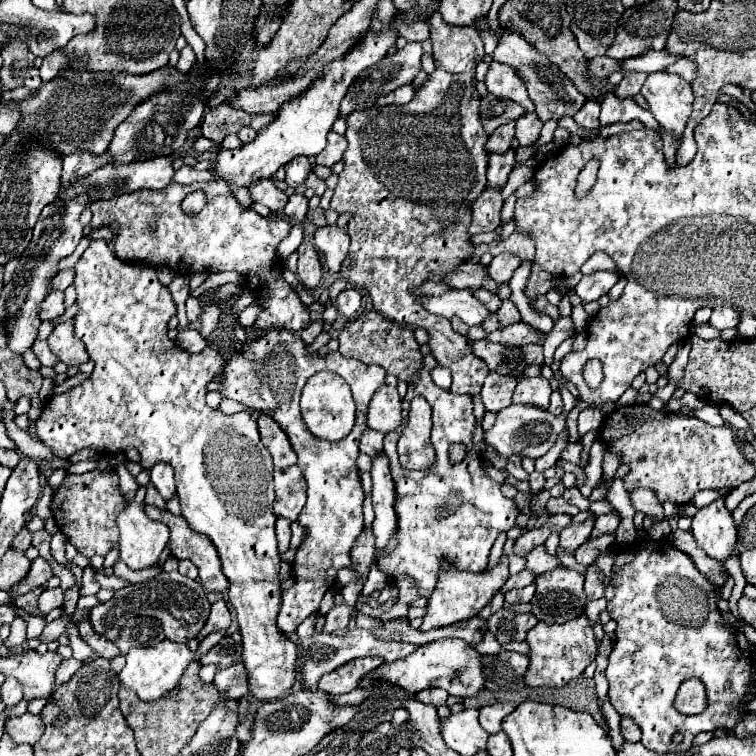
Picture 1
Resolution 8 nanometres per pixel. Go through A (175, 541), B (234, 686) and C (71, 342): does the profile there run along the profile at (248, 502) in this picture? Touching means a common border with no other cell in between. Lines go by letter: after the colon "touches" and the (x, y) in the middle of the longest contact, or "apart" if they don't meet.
A: touches (213, 545)
B: touches (246, 675)
C: touches (81, 339)

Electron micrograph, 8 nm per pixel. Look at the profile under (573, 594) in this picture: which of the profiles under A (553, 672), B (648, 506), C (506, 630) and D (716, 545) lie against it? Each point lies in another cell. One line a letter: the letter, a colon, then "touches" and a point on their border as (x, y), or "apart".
A: touches (559, 623)
B: apart
C: touches (534, 615)
D: apart

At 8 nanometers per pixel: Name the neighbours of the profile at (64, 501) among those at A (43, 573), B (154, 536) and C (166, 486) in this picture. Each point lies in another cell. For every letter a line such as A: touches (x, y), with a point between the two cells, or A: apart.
A: apart
B: touches (117, 525)
C: apart

